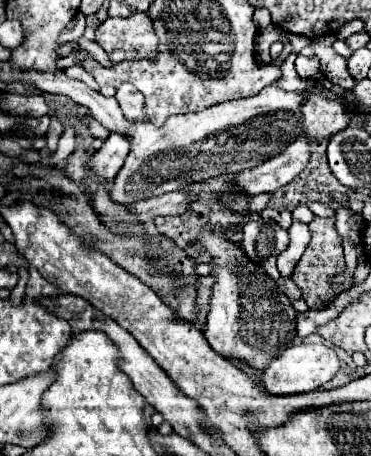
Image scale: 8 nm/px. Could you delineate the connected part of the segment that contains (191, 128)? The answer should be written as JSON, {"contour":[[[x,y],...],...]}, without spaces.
{"contour":[[[23,72],[19,76],[19,82],[25,88],[35,88],[37,92],[45,92],[45,94],[61,94],[61,96],[71,98],[75,104],[87,106],[91,110],[91,116],[101,126],[105,126],[109,132],[125,134],[131,140],[129,154],[125,158],[123,168],[117,172],[117,176],[113,180],[113,190],[111,190],[113,202],[121,202],[121,204],[133,204],[133,202],[145,200],[149,196],[181,190],[191,182],[201,182],[201,180],[207,180],[211,176],[235,174],[235,172],[241,172],[241,170],[247,170],[247,168],[255,168],[261,162],[281,154],[281,150],[285,150],[285,146],[289,146],[289,142],[293,142],[303,130],[303,126],[301,126],[301,102],[305,102],[305,94],[307,94],[307,92],[285,92],[277,86],[267,86],[267,88],[261,90],[261,94],[257,94],[253,98],[223,102],[223,104],[209,106],[201,112],[171,116],[165,122],[163,128],[157,128],[151,122],[129,122],[129,120],[125,120],[115,98],[105,98],[103,94],[87,88],[81,80],[73,80],[73,78],[65,76],[65,72],[61,72],[61,74],[25,74]]]}

